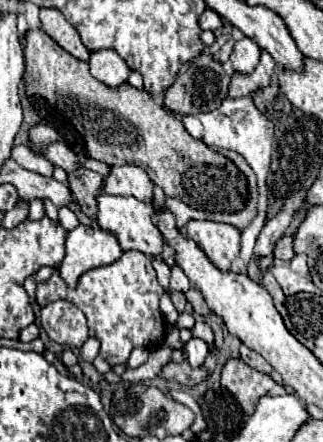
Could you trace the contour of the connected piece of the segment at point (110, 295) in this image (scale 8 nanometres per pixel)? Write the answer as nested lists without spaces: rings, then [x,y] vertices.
[[[125,251],[123,257],[111,265],[105,265],[105,267],[97,267],[97,269],[91,269],[87,273],[83,273],[77,281],[77,287],[71,289],[59,275],[59,269],[55,267],[53,269],[53,275],[51,279],[43,281],[37,285],[37,303],[41,307],[45,307],[47,303],[51,301],[57,301],[57,299],[67,299],[71,301],[73,305],[77,305],[87,321],[89,321],[89,331],[93,337],[97,337],[101,341],[101,351],[99,355],[103,359],[113,359],[117,363],[111,363],[111,365],[119,365],[119,363],[125,363],[129,359],[129,353],[133,351],[133,347],[149,347],[149,349],[155,349],[155,345],[159,345],[163,339],[165,339],[165,321],[163,321],[163,315],[159,311],[159,297],[165,293],[165,289],[159,285],[157,281],[157,275],[155,275],[155,269],[153,269],[153,263],[149,257],[145,257],[143,253],[139,251]]]

